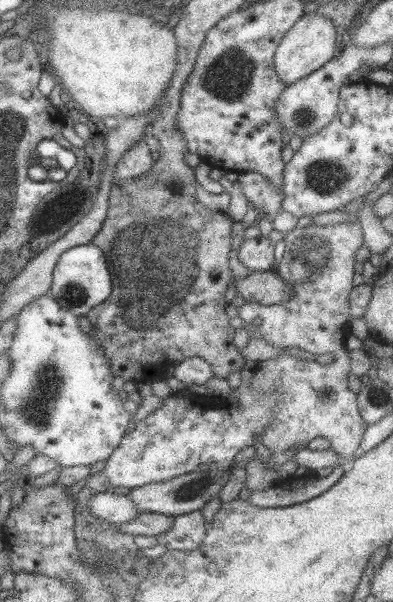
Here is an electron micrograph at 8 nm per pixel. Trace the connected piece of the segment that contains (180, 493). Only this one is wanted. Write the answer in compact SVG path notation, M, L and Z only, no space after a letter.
M210 467L206 472L197 470L189 474L176 476L171 480L164 480L164 482L156 482L134 488L127 496L130 500L136 502L138 510L141 512L156 512L166 516L177 517L192 511L200 511L212 498L220 496L223 486L230 478L230 469L231 468L216 469Z

